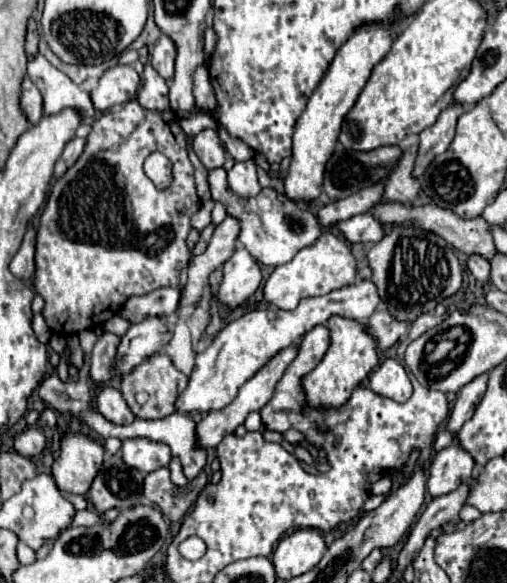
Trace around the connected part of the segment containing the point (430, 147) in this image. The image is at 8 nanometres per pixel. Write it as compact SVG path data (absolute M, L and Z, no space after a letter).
M452 102L446 110L440 112L434 126L420 132L420 148L418 148L416 164L414 164L414 170L412 170L414 178L420 178L426 172L426 168L430 166L430 162L438 154L446 152L446 148L450 146L454 132L456 132L456 120L462 112L464 112L464 108L456 102Z

